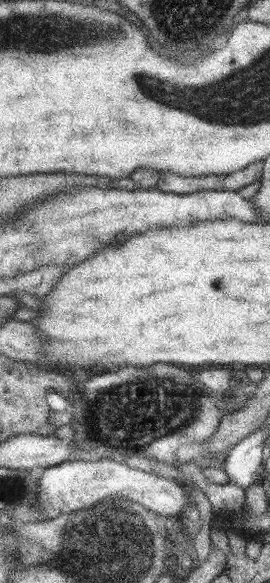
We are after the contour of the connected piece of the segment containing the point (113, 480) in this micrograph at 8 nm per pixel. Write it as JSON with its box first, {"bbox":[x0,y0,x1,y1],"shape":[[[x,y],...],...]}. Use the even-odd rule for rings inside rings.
{"bbox":[39,459,192,520],"shape":[[[108,459],[96,462],[86,460],[64,462],[64,464],[58,464],[58,466],[48,468],[40,478],[40,487],[41,496],[39,496],[39,501],[41,504],[39,504],[39,515],[44,515],[45,520],[52,520],[61,514],[82,511],[84,508],[90,508],[91,506],[100,504],[104,500],[108,500],[108,498],[126,498],[126,500],[133,500],[153,510],[162,517],[178,515],[184,507],[192,503],[186,486],[161,478],[152,472],[138,470],[133,462],[120,463],[116,462],[116,460]]]}

